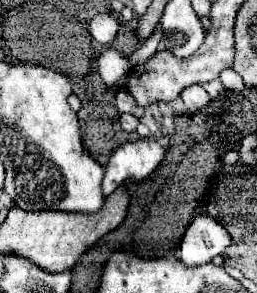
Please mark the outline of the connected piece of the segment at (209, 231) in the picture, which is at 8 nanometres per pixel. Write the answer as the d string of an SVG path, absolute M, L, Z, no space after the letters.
M201 214L187 228L179 246L179 258L187 268L197 268L209 264L229 246L231 236L223 224L211 214Z

